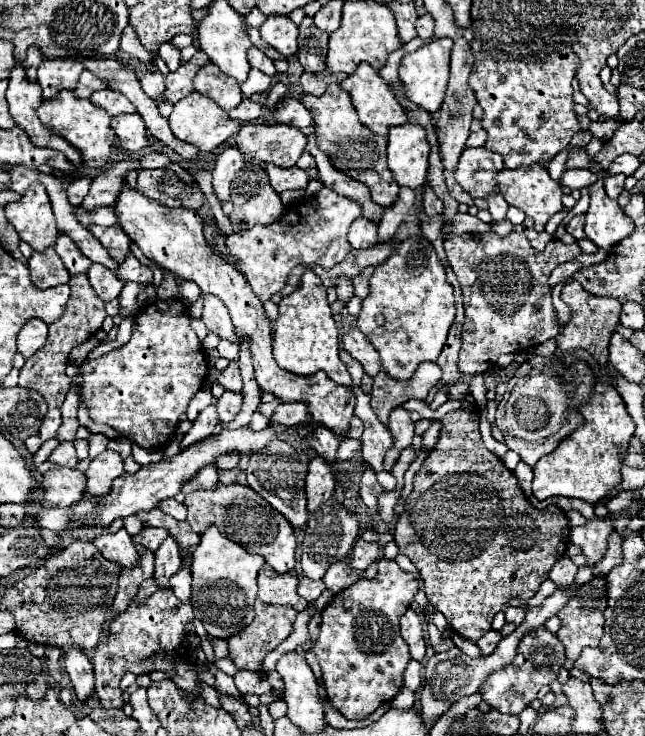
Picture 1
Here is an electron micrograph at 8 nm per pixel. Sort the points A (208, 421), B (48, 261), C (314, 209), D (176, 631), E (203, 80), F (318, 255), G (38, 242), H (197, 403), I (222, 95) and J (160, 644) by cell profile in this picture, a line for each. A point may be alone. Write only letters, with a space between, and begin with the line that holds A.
A
B
C F
D J
E I
G
H

